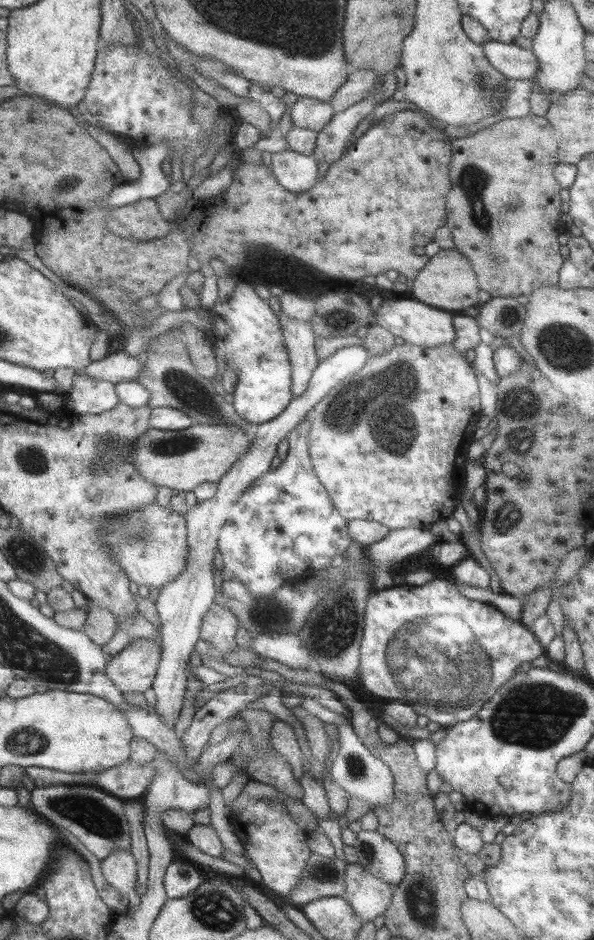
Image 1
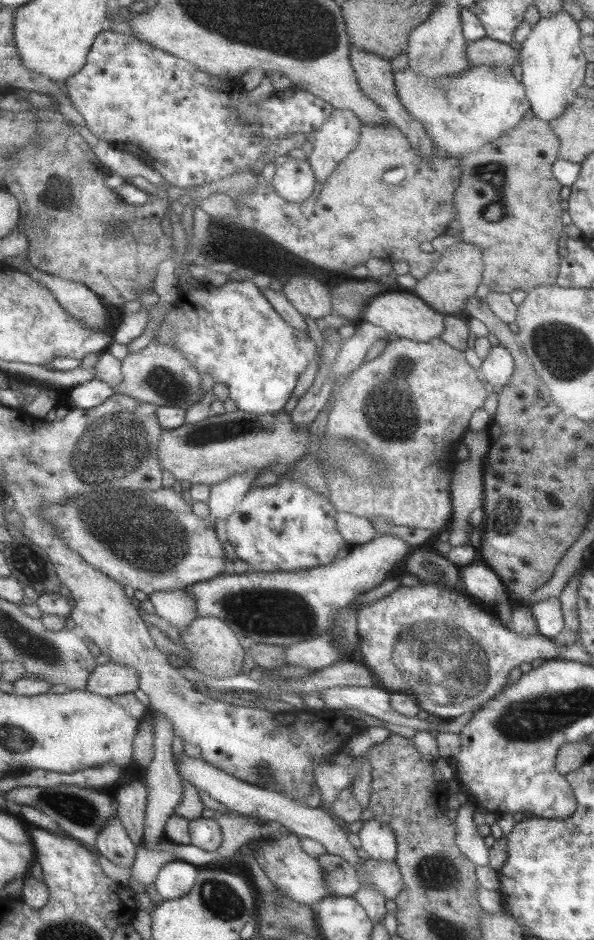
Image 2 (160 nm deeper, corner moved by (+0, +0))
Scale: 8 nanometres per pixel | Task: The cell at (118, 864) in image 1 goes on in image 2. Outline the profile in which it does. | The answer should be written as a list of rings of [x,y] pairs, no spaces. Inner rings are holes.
[[[118,810],[112,819],[108,820],[108,823],[99,834],[98,852],[115,864],[122,866],[123,869],[129,870],[134,861],[137,846],[127,836]]]

